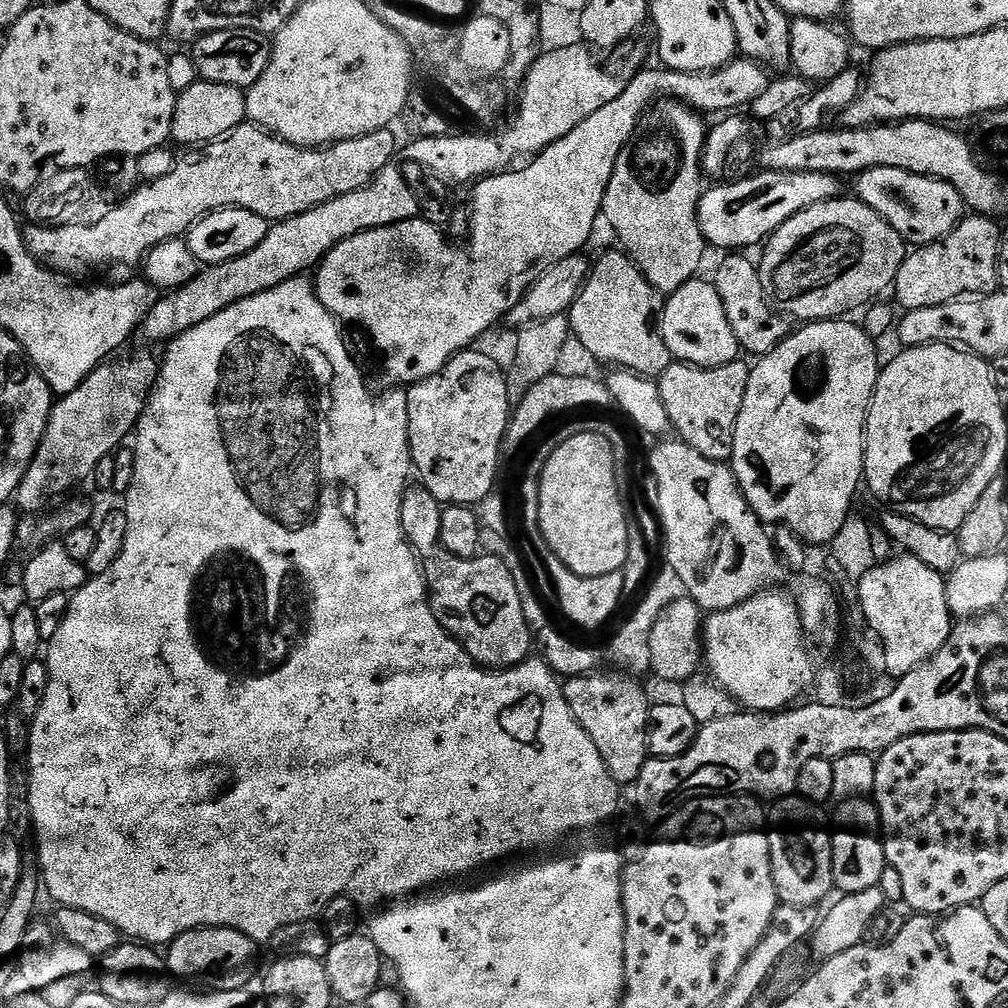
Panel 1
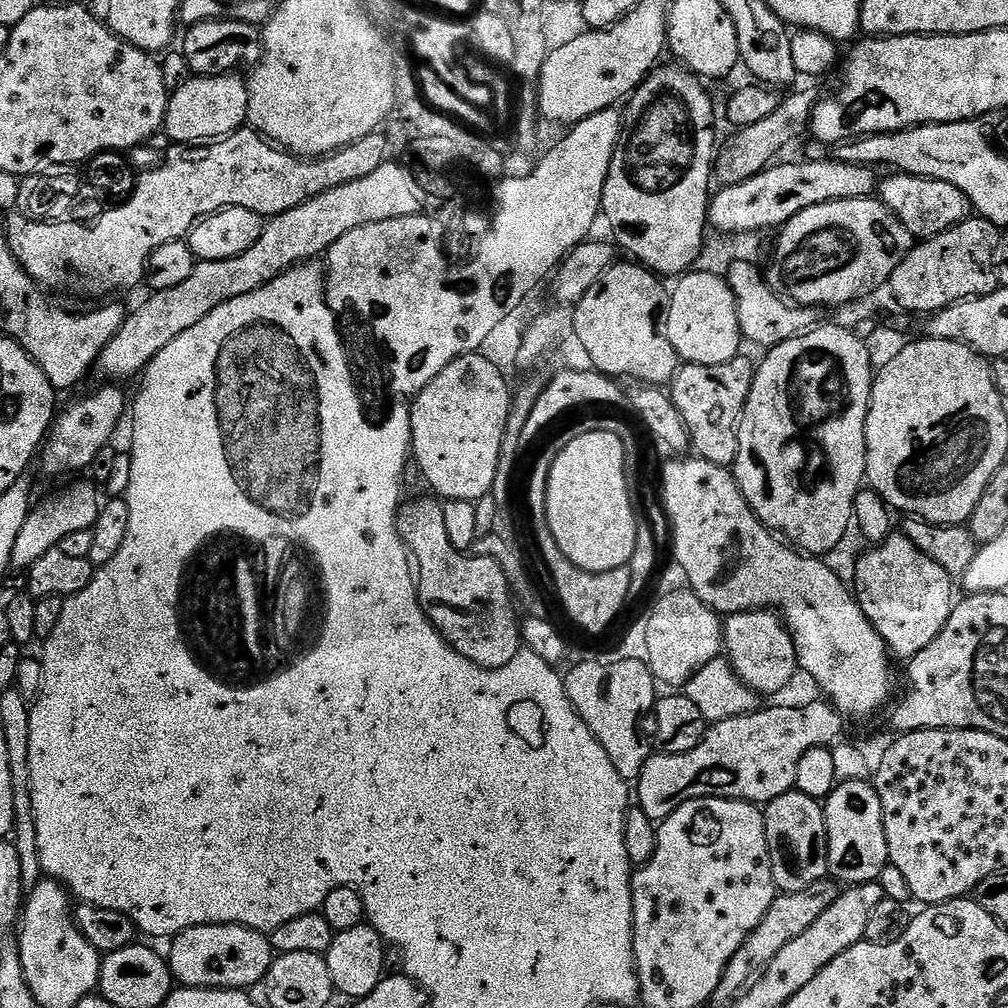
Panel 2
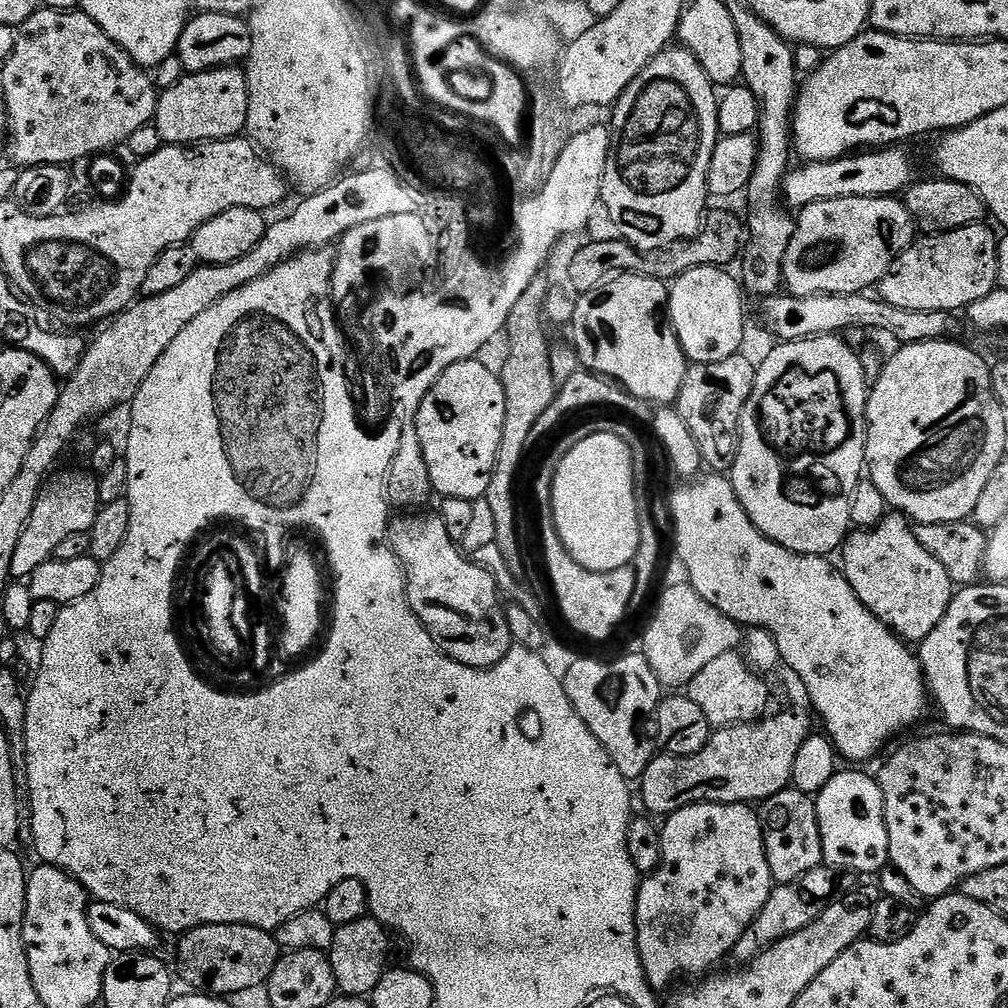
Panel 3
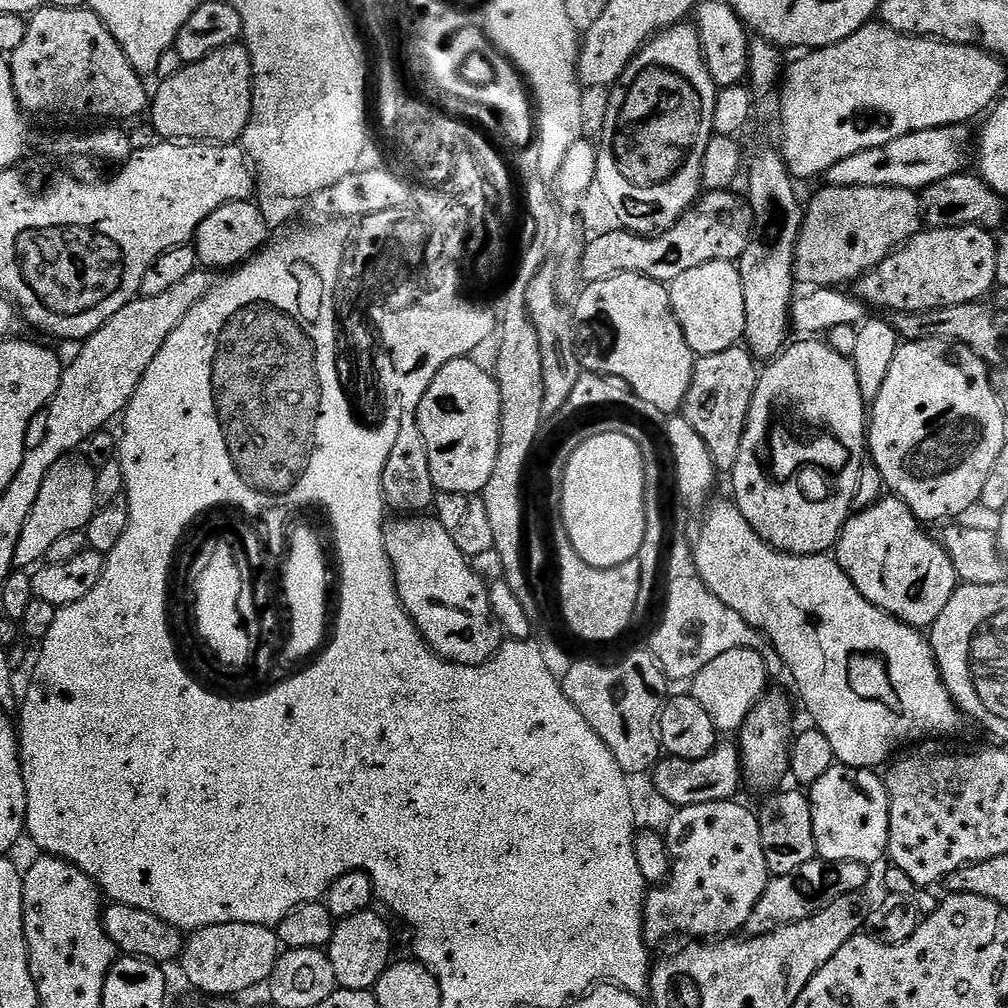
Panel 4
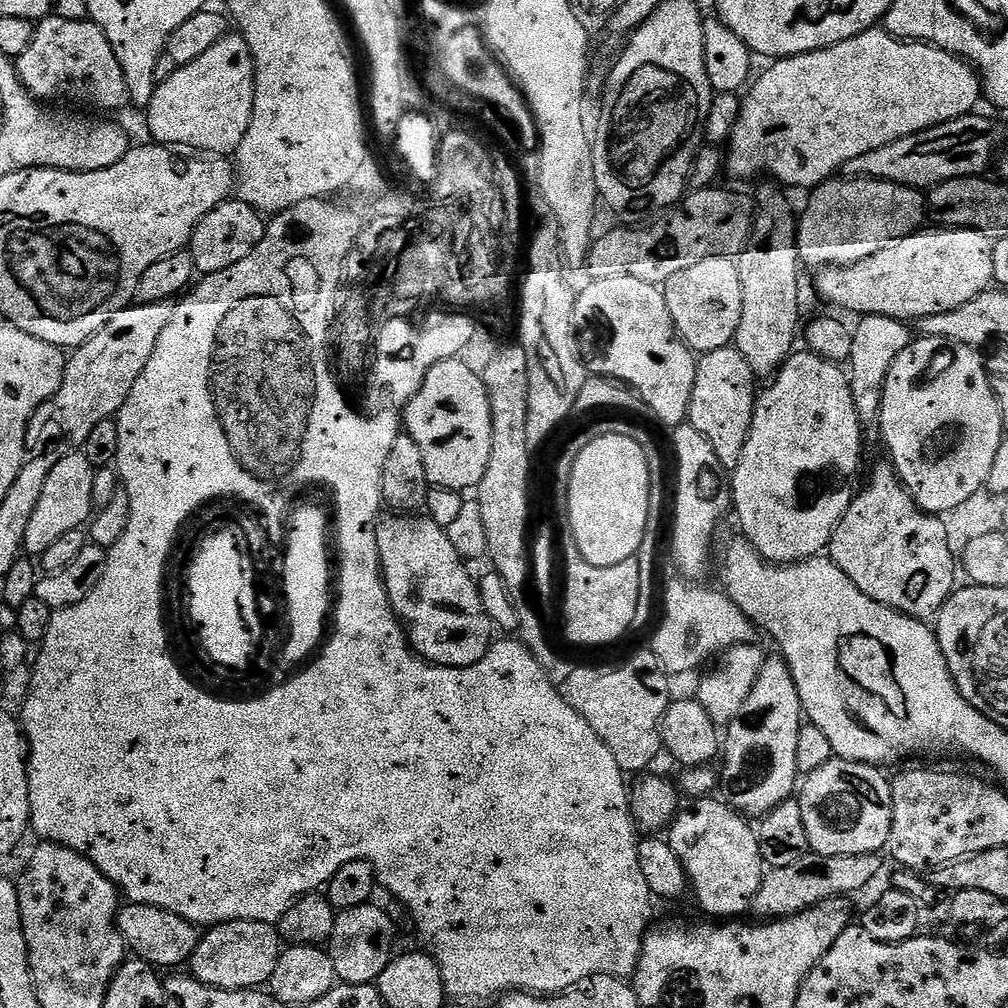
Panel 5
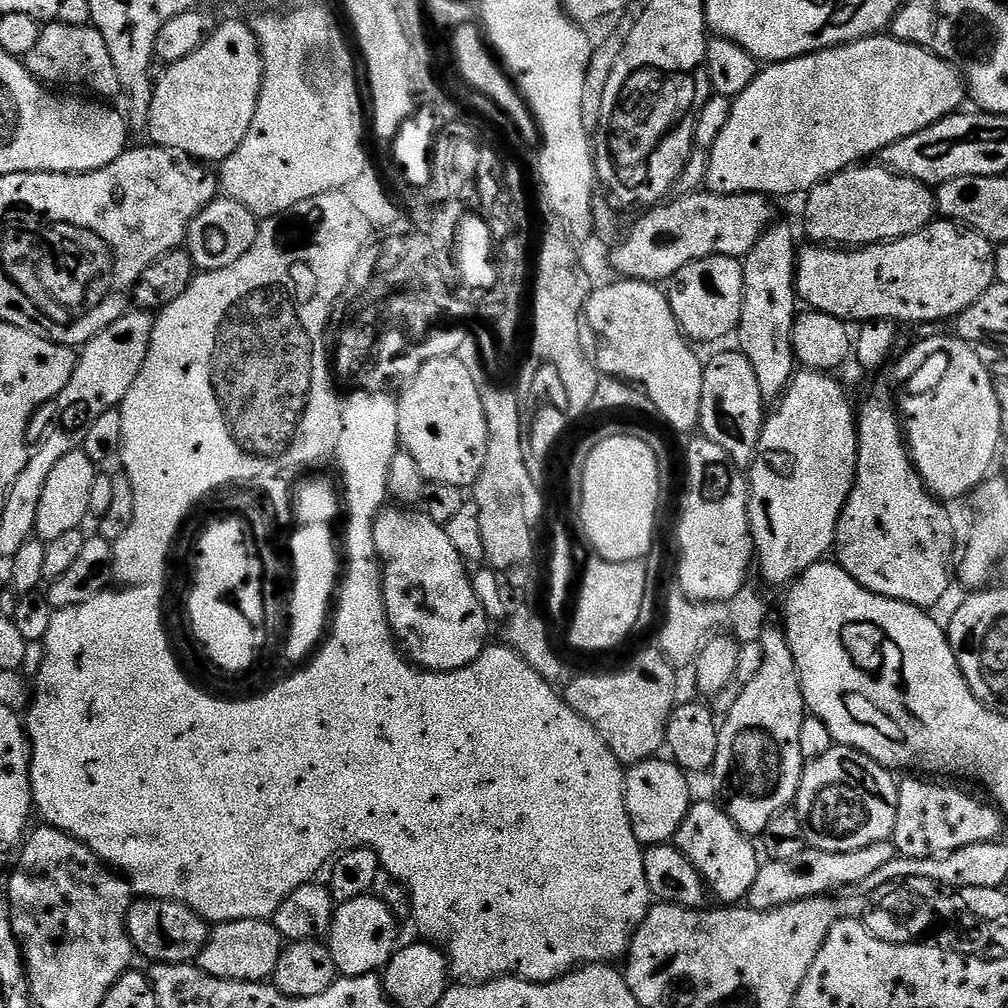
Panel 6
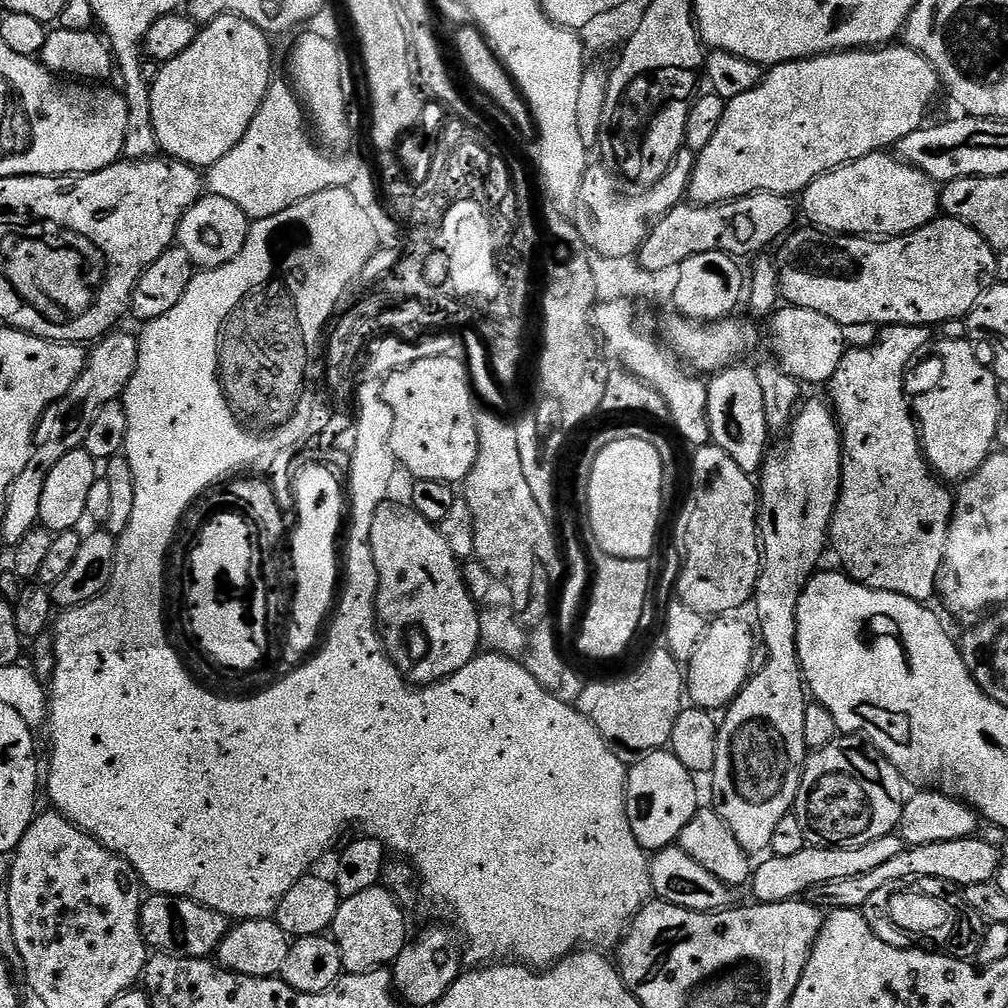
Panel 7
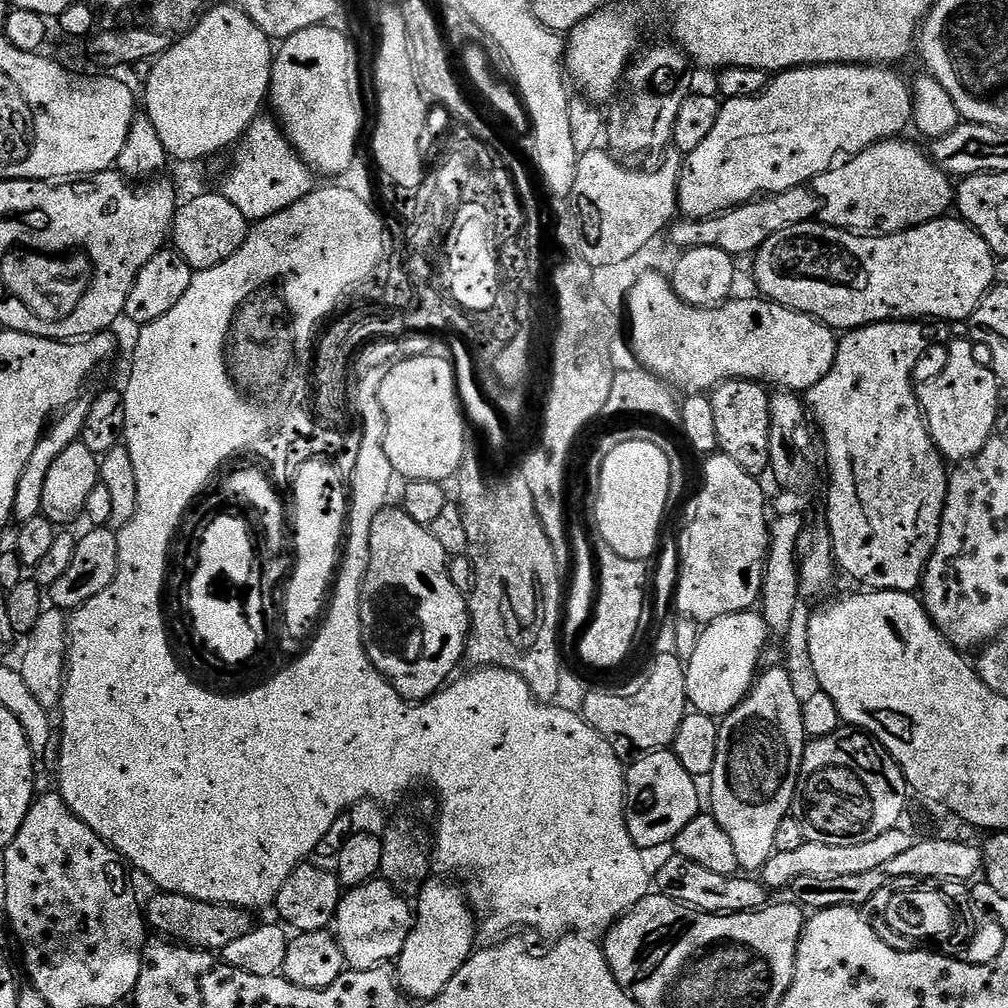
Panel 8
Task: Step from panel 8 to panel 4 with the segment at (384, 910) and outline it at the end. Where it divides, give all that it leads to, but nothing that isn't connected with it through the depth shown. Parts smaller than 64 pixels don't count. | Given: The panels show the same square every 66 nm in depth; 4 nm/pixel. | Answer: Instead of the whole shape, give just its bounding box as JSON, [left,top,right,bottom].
[327,910,392,992]

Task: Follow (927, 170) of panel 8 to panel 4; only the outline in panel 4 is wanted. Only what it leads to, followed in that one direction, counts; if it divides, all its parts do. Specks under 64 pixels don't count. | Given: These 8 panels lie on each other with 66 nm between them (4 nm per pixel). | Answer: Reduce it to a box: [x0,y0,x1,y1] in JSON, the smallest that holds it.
[792,186,922,289]

